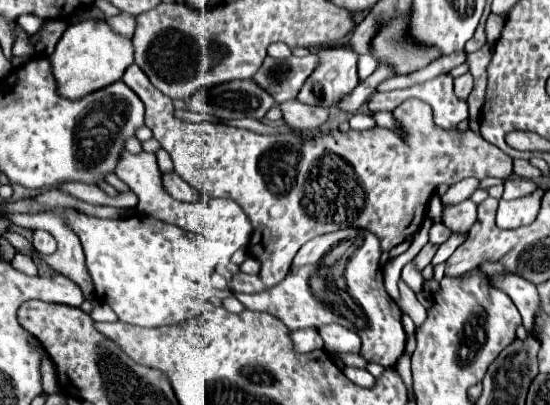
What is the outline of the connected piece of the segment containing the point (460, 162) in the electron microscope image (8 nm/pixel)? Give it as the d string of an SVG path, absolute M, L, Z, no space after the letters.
M136 64L128 66L122 80L144 102L146 126L154 132L154 138L162 144L162 148L172 156L174 172L206 198L234 200L250 218L254 232L248 250L254 258L260 260L261 270L256 276L237 273L230 282L232 292L252 294L276 286L288 274L292 258L296 256L300 246L314 236L326 232L336 232L342 228L362 228L376 234L382 250L390 252L394 246L410 240L420 230L426 218L428 200L440 184L456 184L468 176L474 176L478 180L486 176L498 176L506 180L508 176L512 176L512 158L508 154L486 142L478 132L472 132L470 128L466 132L460 132L436 126L432 122L432 108L420 100L406 100L392 112L402 128L402 134L392 128L374 126L370 130L350 130L346 134L332 130L330 134L304 140L292 134L262 136L226 124L184 122L176 116L172 98L160 94L160 90L156 90L152 82L144 78L144 72Z

